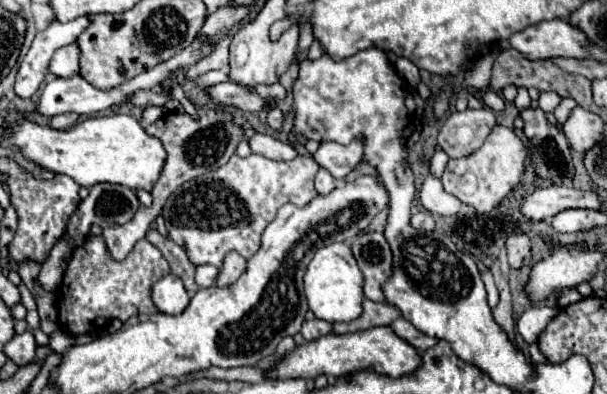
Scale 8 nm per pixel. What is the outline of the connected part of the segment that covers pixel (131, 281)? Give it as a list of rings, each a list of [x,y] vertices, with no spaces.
[[[89,237],[73,251],[63,283],[57,291],[59,323],[63,331],[77,337],[105,329],[111,319],[125,321],[137,313],[157,313],[159,309],[151,299],[151,287],[167,273],[167,259],[147,239],[141,239],[123,261],[113,261],[105,249],[105,241],[101,237]]]

